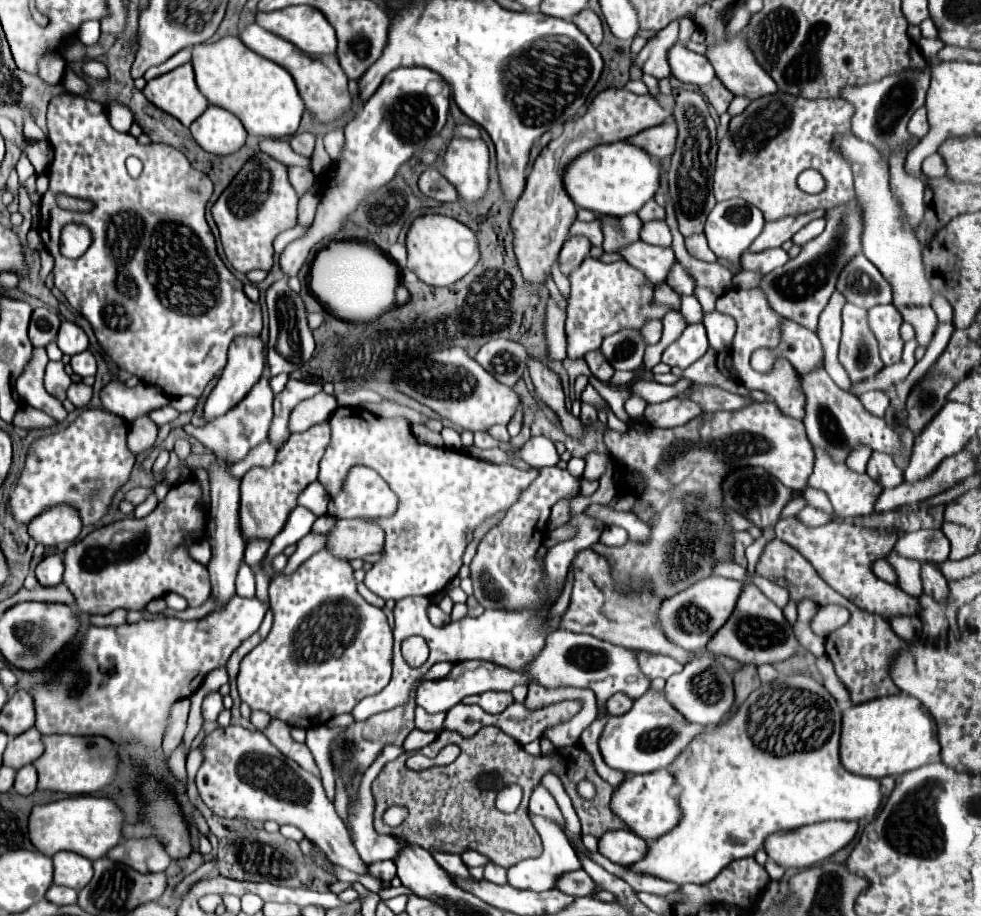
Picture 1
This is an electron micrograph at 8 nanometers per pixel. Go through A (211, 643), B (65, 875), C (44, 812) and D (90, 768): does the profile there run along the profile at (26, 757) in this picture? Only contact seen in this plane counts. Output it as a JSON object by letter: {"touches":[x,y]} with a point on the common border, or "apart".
{"A":{"touches":[38,730]},"B":"apart","C":"apart","D":{"touches":[43,749]}}

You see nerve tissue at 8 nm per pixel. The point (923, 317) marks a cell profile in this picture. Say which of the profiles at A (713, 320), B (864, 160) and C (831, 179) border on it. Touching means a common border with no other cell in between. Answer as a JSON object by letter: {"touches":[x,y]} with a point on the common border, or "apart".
{"A":"apart","B":{"touches":[915,306]},"C":"apart"}

